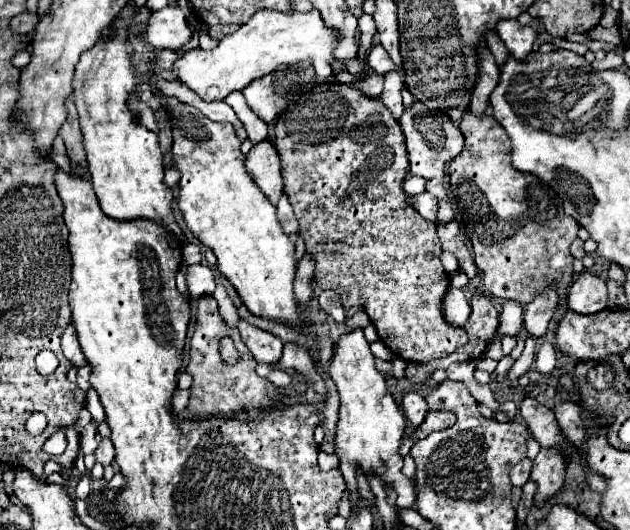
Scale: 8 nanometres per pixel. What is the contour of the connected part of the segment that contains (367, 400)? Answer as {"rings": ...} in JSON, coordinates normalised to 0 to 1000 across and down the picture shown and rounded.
{"rings":[[[573,617],[557,621],[535,640],[529,677],[522,681],[522,708],[532,719],[541,749],[532,843],[535,862],[541,866],[538,885],[557,930],[557,949],[567,953],[570,945],[563,904],[563,881],[570,877],[576,889],[602,892],[608,911],[617,911],[630,926],[630,957],[652,960],[659,949],[659,915],[637,892],[640,862],[633,858],[633,832],[643,817],[643,787],[611,726],[611,711],[595,692],[595,670],[589,666],[589,651]]]}

